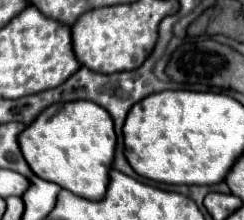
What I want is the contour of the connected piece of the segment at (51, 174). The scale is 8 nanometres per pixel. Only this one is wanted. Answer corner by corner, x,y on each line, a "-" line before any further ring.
89,101
55,103
43,111
39,119
35,119
35,123
31,123
19,137
23,157
37,177
53,181
63,189
91,201
105,197
117,137
113,131
113,119
103,107

